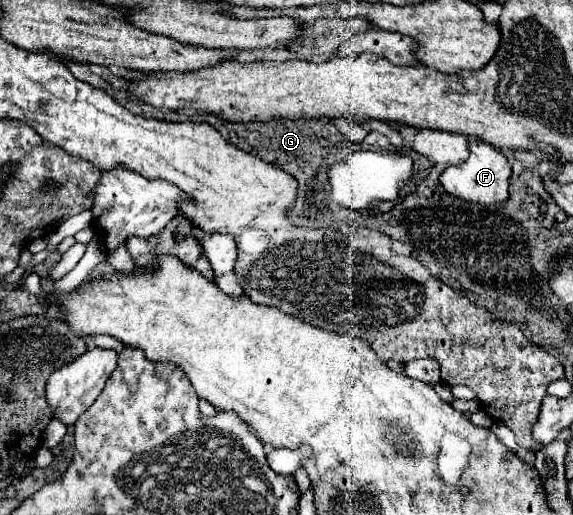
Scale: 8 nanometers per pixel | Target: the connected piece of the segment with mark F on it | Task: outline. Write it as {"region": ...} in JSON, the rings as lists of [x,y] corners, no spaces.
{"region":[[[476,137],[468,139],[468,151],[470,151],[470,157],[462,165],[448,167],[440,175],[440,183],[444,185],[444,189],[450,195],[462,197],[464,201],[478,201],[482,205],[502,203],[508,197],[508,179],[512,175],[512,167],[508,163],[506,155],[500,149],[496,149]]]}

